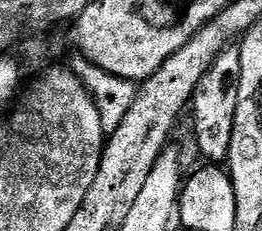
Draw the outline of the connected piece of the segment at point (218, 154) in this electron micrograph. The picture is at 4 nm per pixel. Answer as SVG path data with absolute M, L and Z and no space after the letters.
M228 46L208 66L208 70L202 78L200 84L196 86L192 101L192 112L194 108L194 144L198 147L198 152L206 162L226 162L230 158L230 147L232 146L232 130L236 122L236 102L240 94L240 62L242 61L242 49L238 46Z

